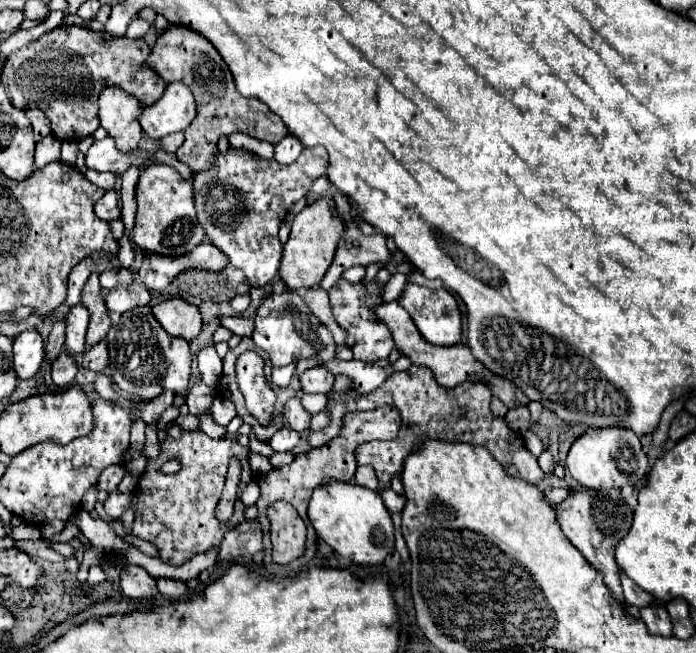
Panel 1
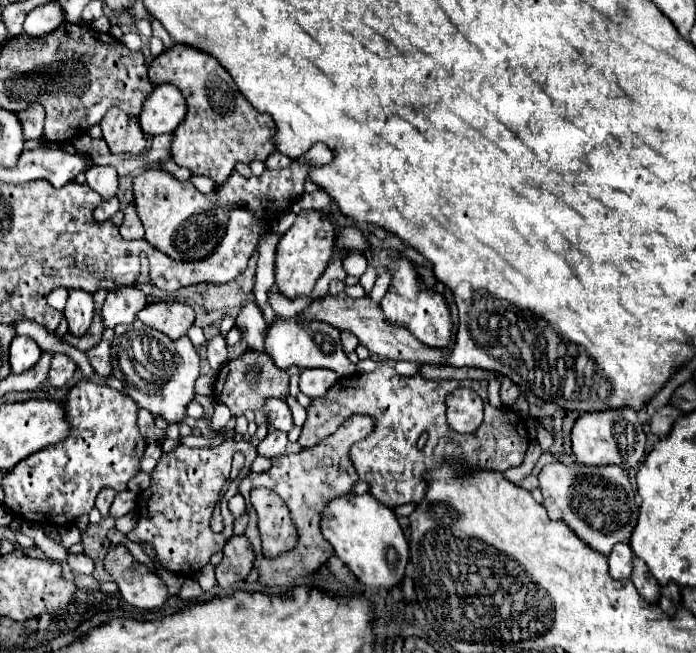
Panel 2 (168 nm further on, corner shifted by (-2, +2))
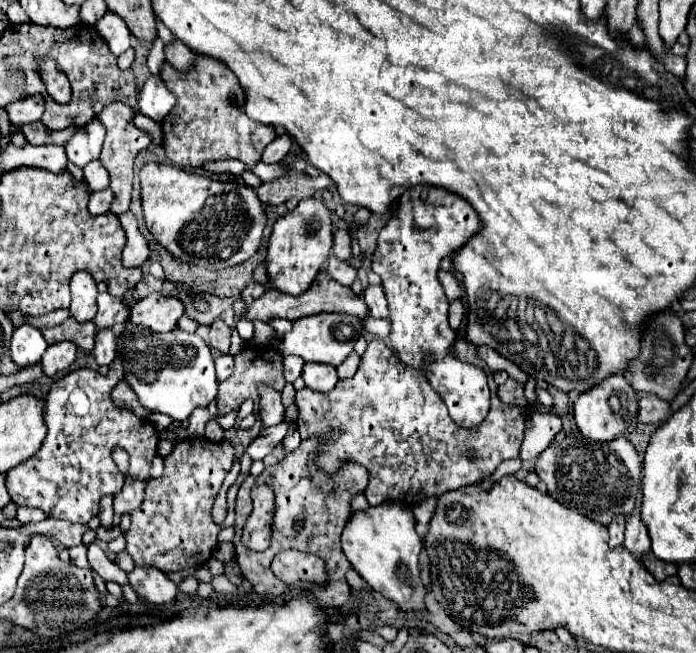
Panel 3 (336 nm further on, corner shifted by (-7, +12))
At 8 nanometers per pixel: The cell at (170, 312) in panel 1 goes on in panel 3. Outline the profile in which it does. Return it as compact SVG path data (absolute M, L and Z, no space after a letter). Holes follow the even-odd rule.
M151 292L149 296L137 300L131 306L129 322L137 326L147 326L153 332L169 332L177 326L181 314L183 314L181 300L161 292Z

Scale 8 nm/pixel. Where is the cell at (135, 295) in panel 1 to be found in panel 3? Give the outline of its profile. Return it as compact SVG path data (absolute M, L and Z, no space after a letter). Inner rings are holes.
M103 292L97 296L97 304L99 304L99 310L97 310L97 316L93 318L97 330L127 322L129 308L123 304L123 298L115 300L113 296L107 296L107 292Z

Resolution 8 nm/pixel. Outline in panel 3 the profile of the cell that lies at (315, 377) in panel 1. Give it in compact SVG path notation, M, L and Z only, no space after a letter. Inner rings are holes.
M305 364L303 368L303 380L307 388L315 392L329 392L337 384L337 370L329 364Z

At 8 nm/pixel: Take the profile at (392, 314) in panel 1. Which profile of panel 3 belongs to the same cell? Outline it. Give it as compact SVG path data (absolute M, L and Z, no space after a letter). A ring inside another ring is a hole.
M321 270L313 284L309 286L309 290L305 290L303 294L299 296L289 296L289 294L281 294L279 290L275 288L267 288L265 294L257 300L253 300L251 308L245 312L245 320L261 320L261 322L269 322L273 318L287 318L287 320L299 320L303 316L311 316L311 314L319 314L319 312L347 312L347 314L353 314L353 316L359 316L359 318L365 318L369 316L369 310L367 310L367 304L361 300L361 296L353 294L351 288L339 284L337 280L333 280L329 276L327 270Z

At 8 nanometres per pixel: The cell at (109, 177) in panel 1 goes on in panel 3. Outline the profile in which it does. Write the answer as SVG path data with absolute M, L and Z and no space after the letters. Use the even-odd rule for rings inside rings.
M95 160L83 168L83 180L89 186L89 190L93 190L93 192L109 186L109 174L99 160Z

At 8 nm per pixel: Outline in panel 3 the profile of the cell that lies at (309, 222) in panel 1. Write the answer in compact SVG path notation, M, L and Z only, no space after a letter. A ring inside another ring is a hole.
M305 198L295 210L283 214L273 224L267 244L267 276L269 282L283 294L299 294L311 286L317 272L329 258L333 246L333 224L329 208L317 198Z

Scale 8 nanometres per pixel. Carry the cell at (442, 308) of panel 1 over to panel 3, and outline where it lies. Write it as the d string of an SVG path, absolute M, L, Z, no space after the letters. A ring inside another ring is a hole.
M413 186L399 198L393 216L381 228L377 250L371 258L371 268L381 276L389 302L393 350L403 364L427 374L429 384L449 408L449 416L463 428L473 428L485 420L489 386L481 368L453 356L451 346L457 332L449 326L449 300L437 272L443 258L449 258L453 250L461 250L479 232L483 232L483 222L463 196L435 186Z

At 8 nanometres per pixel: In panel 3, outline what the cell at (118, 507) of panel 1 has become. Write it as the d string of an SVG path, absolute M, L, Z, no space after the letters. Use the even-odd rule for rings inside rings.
M127 478L123 492L119 492L119 496L113 496L115 514L121 516L121 514L129 514L135 508L139 508L139 504L143 502L143 494L145 494L145 484L139 484L139 480Z

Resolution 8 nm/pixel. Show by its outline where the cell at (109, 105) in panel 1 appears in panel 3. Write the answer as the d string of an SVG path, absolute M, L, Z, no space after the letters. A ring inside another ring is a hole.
M109 104L107 108L103 108L103 112L97 116L97 120L105 126L105 142L103 142L103 152L99 156L99 160L103 162L103 166L107 168L109 176L111 176L111 190L113 190L113 202L111 202L111 212L115 216L123 214L129 210L129 202L131 202L131 182L133 182L133 160L135 156L145 150L151 144L151 136L137 128L133 124L133 110L127 108L125 104Z

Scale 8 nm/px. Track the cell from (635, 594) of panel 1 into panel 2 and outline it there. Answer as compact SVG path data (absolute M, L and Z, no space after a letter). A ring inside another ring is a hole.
M616 544L608 556L608 564L610 564L610 574L618 580L630 578L632 576L632 550L628 544Z

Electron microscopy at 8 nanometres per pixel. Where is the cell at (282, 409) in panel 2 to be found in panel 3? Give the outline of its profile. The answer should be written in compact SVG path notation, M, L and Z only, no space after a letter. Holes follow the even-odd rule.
M259 386L259 394L261 394L261 402L259 402L261 424L275 426L275 424L283 422L285 408L281 404L281 394L275 392L273 388L267 388L267 386Z

